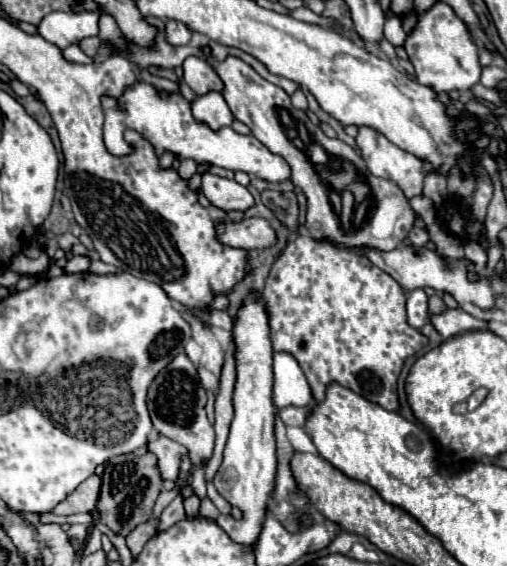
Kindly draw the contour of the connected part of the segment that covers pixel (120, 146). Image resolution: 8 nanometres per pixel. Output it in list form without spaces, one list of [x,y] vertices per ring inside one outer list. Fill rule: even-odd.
[[[143,80],[135,82],[133,86],[129,86],[125,90],[125,94],[115,100],[115,98],[103,98],[103,110],[105,110],[105,128],[103,128],[103,134],[105,134],[105,146],[109,148],[111,154],[115,156],[125,156],[131,152],[131,146],[125,142],[123,138],[123,130],[125,128],[133,128],[137,130],[143,138],[147,138],[155,152],[161,156],[165,150],[171,150],[173,154],[177,154],[179,158],[193,158],[197,164],[213,164],[213,166],[223,166],[227,170],[243,170],[251,176],[257,176],[257,178],[263,178],[267,182],[285,182],[289,180],[289,166],[285,162],[285,158],[281,158],[279,154],[273,154],[269,150],[265,150],[265,146],[261,146],[261,142],[257,142],[257,138],[253,136],[241,136],[237,134],[233,128],[221,128],[217,132],[213,132],[209,126],[205,124],[199,124],[193,114],[191,114],[191,108],[189,108],[189,102],[179,96],[179,94],[169,94],[169,98],[161,98],[159,96],[159,90]]]

